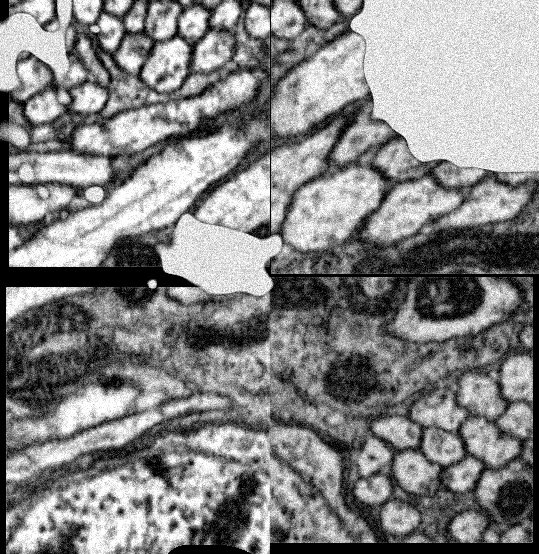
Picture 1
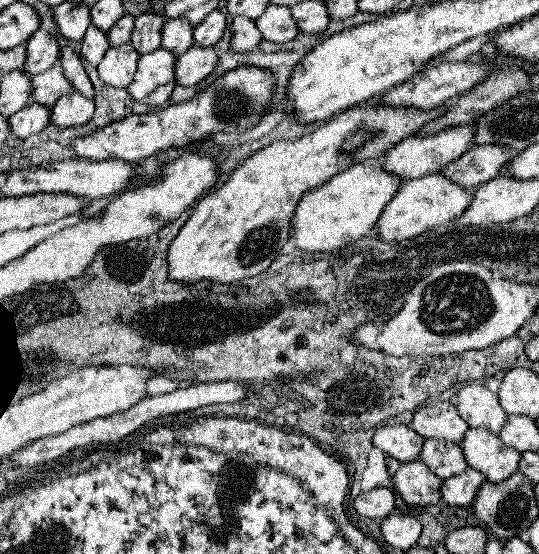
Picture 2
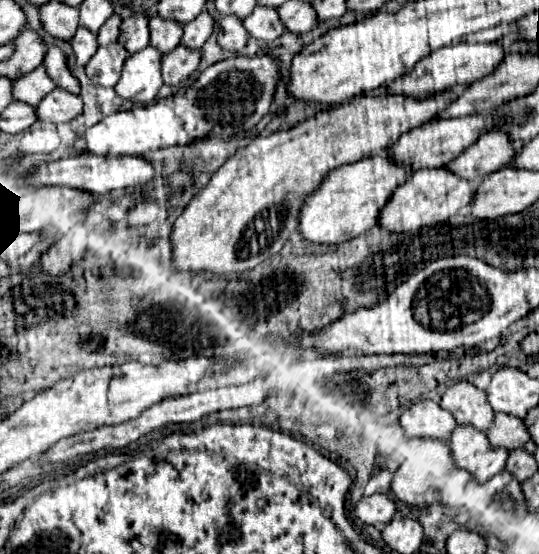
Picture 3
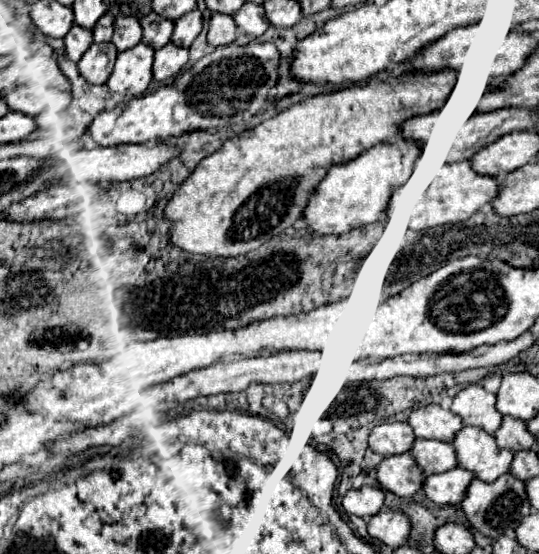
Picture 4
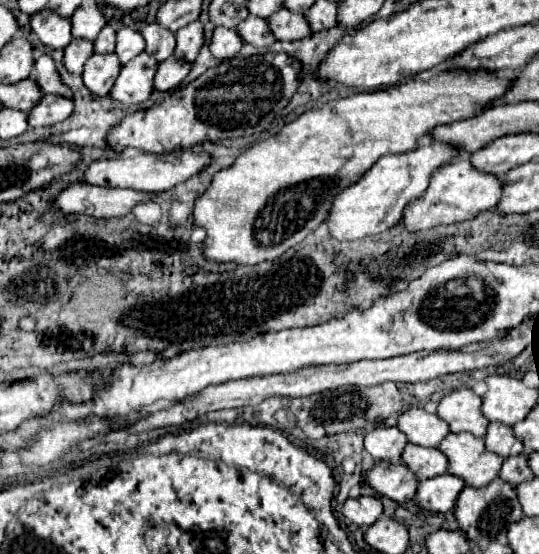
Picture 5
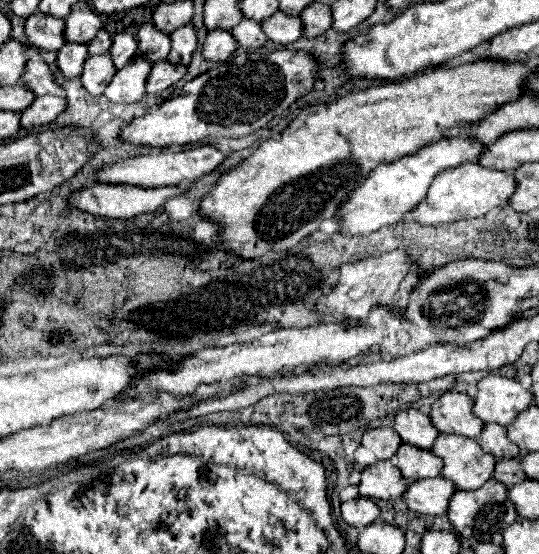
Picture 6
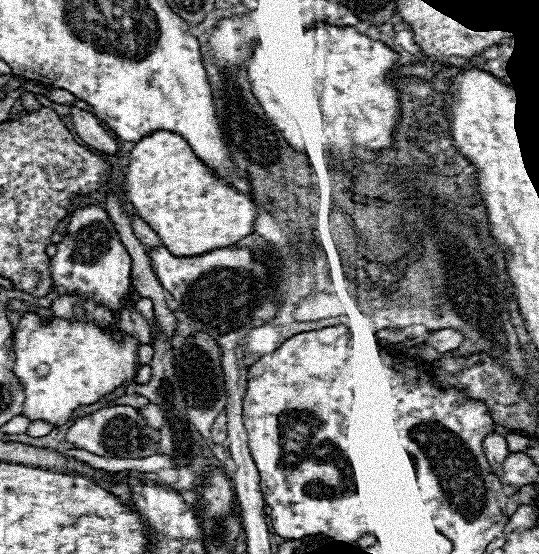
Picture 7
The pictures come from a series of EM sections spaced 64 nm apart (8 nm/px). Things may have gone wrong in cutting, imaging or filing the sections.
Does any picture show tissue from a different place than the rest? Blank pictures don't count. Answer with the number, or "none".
7

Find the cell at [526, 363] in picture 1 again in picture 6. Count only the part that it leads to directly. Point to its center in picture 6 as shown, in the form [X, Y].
[499, 399]

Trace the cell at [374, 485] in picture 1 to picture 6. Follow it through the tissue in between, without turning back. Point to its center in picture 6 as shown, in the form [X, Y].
[361, 512]

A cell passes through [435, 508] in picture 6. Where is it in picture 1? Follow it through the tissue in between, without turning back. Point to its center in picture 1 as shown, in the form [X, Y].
[461, 478]

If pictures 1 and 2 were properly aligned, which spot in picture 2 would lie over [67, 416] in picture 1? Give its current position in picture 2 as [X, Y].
[61, 406]

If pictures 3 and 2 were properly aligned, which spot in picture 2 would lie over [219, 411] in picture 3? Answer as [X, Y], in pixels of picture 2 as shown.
[213, 407]

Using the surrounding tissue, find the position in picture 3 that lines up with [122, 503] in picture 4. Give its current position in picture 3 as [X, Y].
[131, 503]

